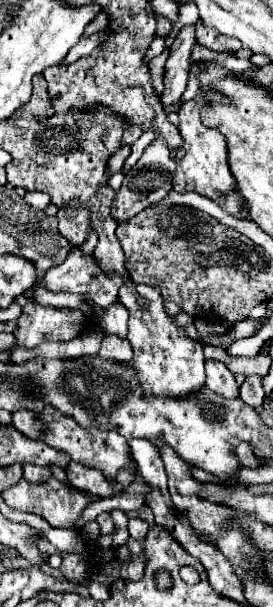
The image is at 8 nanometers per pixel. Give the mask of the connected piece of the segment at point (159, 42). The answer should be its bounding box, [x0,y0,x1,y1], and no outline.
[145,36,165,63]

